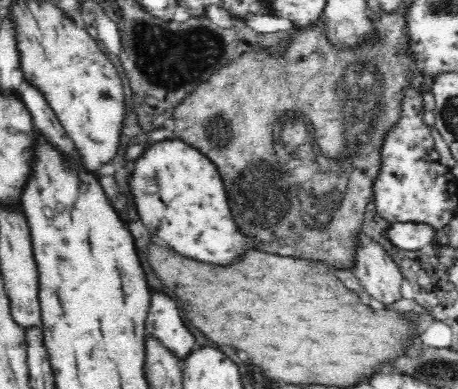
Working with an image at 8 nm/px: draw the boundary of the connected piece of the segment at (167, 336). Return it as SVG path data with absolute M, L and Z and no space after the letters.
M152 294L152 304L145 325L145 332L157 338L180 360L193 352L196 340L184 326L178 304L166 294Z

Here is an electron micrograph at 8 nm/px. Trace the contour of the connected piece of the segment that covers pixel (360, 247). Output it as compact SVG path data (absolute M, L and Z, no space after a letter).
M358 237L358 242L354 247L356 247L356 260L354 260L352 271L359 279L364 292L368 293L371 298L380 300L385 305L398 302L400 298L407 295L406 284L401 270L380 243L373 240L371 243L364 245L363 243L361 244Z

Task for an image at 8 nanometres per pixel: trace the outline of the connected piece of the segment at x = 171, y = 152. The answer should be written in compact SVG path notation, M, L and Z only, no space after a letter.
M177 138L155 143L147 150L136 160L132 180L128 184L144 224L160 224L158 236L162 240L166 240L182 256L200 262L230 264L240 258L246 248L254 248L250 238L240 236L228 208L221 174L207 156Z

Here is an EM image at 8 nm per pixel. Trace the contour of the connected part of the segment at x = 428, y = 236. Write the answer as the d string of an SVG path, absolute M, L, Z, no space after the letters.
M392 223L385 235L394 246L402 250L420 251L424 246L436 244L436 230L421 223Z

